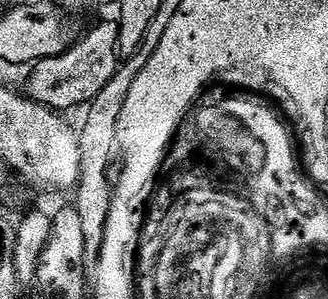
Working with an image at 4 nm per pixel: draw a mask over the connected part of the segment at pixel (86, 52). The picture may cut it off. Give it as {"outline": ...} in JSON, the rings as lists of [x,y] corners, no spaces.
{"outline":[[[116,22],[97,23],[89,32],[82,34],[63,53],[50,59],[41,59],[32,64],[29,75],[29,98],[37,103],[43,103],[52,111],[70,113],[76,107],[84,108],[111,81],[122,62],[123,56],[119,51],[119,29]]]}

